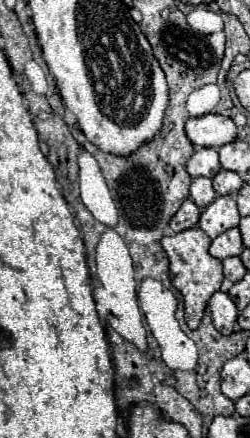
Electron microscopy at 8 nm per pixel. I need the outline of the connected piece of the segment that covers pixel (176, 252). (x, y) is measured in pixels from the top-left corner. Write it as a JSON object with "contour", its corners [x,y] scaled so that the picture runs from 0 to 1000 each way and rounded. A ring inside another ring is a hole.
{"contour":[[[760,521],[736,530],[712,530],[696,539],[664,539],[648,548],[648,562],[680,589],[680,630],[688,630],[688,648],[720,662],[720,671],[736,676],[736,703],[744,703],[744,735],[752,744],[776,753],[800,740],[808,712],[840,685],[840,676],[856,667],[880,662],[888,648],[888,598],[856,584],[840,584],[832,566],[840,566],[840,539],[800,525],[800,521]]]}

